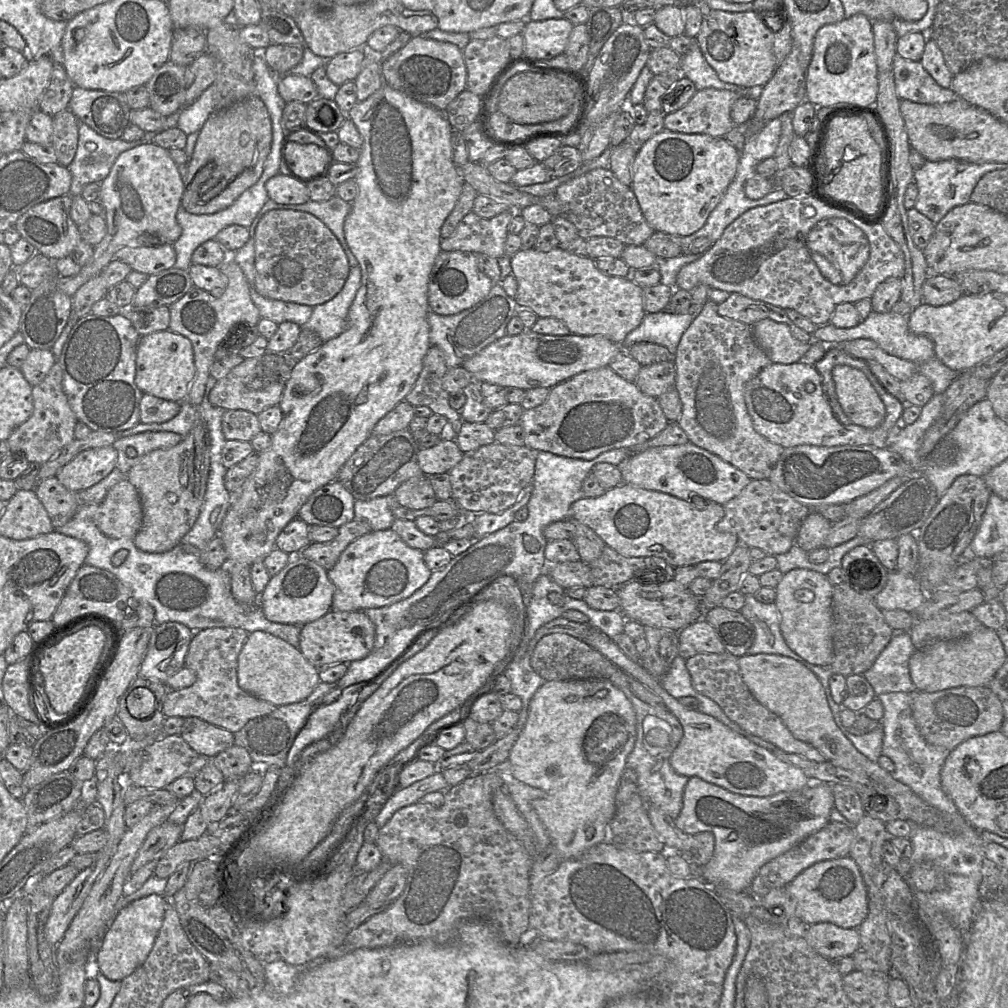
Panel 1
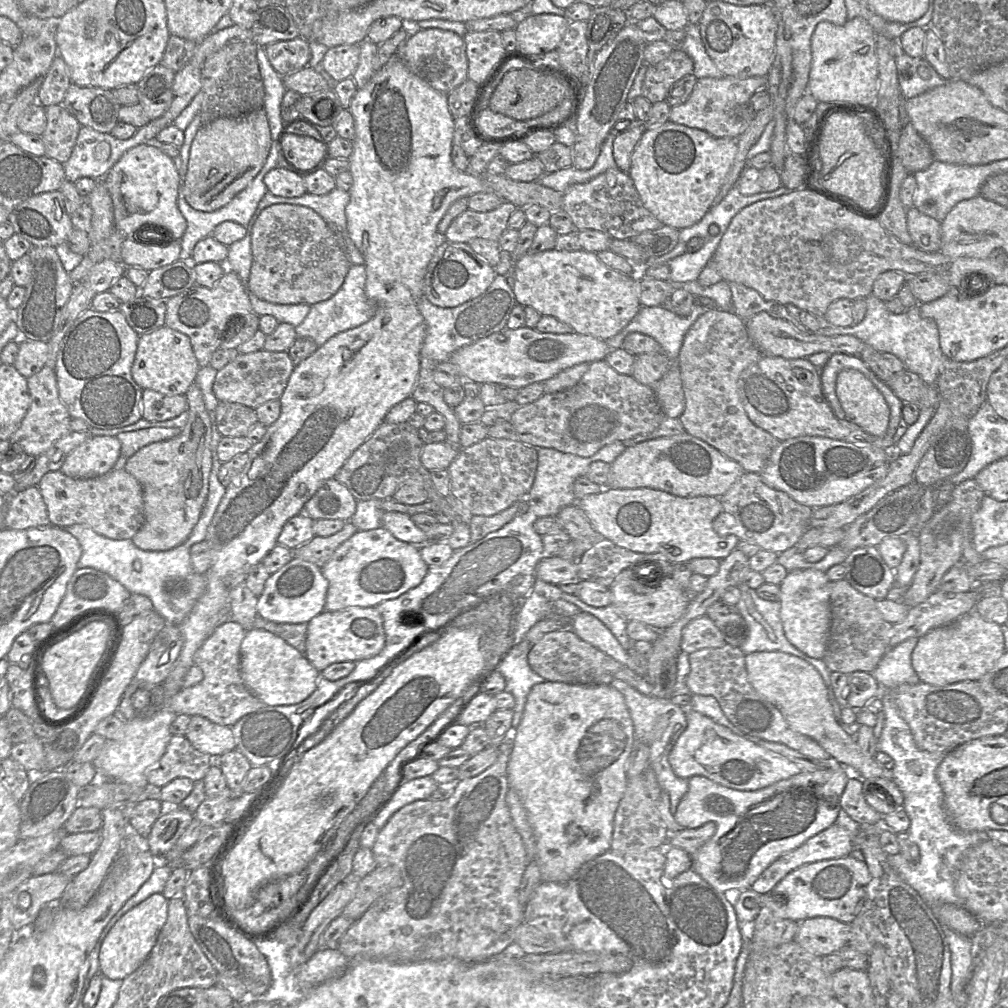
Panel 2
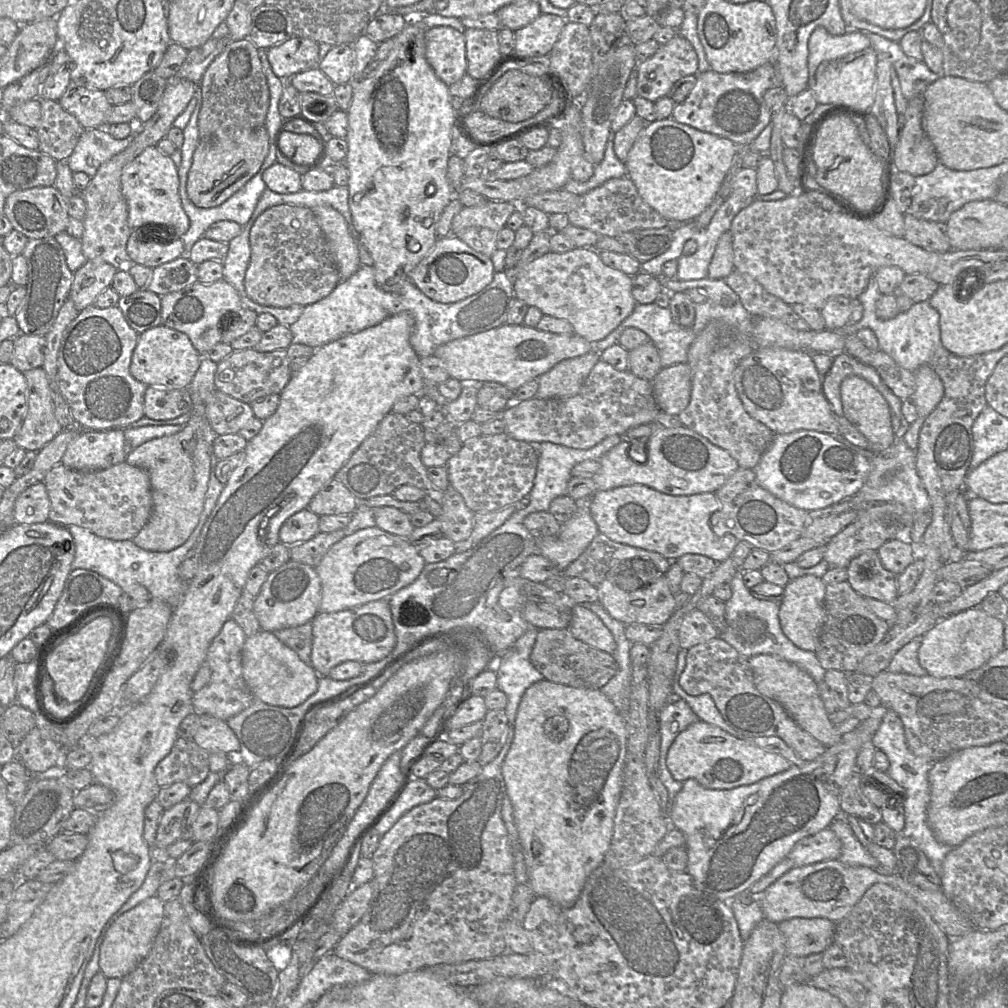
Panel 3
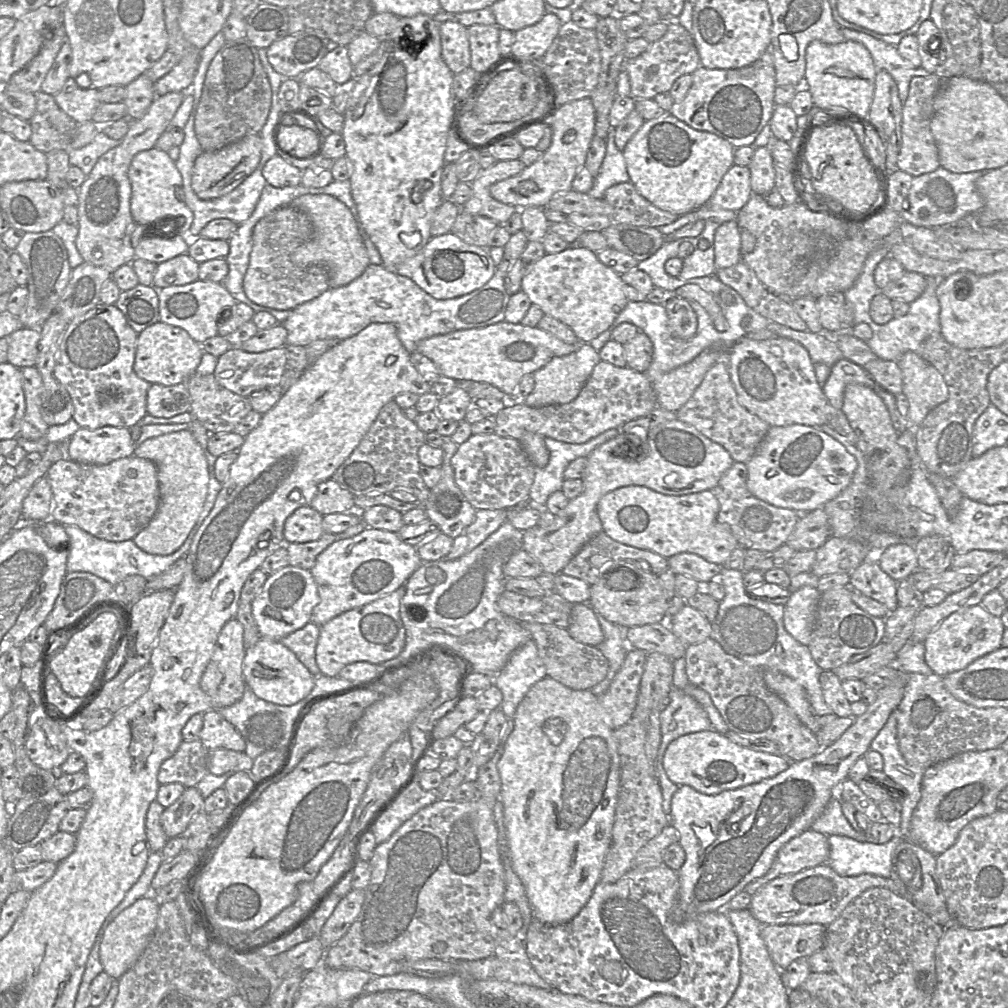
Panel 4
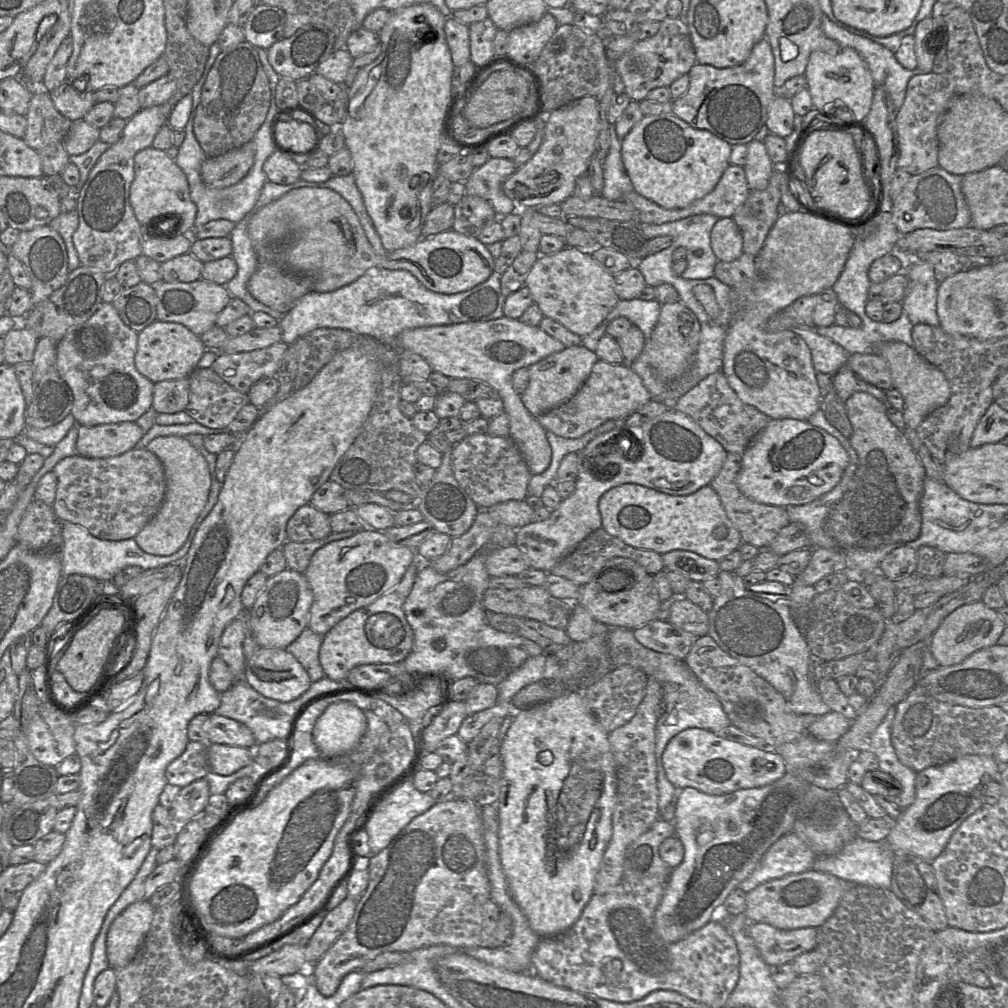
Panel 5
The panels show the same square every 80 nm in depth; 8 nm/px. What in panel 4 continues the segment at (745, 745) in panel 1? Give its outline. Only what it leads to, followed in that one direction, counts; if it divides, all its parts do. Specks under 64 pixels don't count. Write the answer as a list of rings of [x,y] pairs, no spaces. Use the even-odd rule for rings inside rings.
[[[576,603],[572,606],[571,621],[567,627],[576,641],[590,646],[598,646],[604,640],[596,613],[588,603]],[[714,728],[676,738],[668,745],[663,758],[664,769],[673,783],[678,786],[688,785],[707,795],[716,795],[775,777],[785,771],[790,763],[782,755],[738,745]]]

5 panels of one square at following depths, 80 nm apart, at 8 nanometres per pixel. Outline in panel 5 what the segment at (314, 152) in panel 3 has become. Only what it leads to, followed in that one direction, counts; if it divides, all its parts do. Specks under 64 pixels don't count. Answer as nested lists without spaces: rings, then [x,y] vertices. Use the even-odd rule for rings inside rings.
[[[280,120],[275,128],[279,144],[289,152],[304,153],[313,145],[314,132],[305,120]]]

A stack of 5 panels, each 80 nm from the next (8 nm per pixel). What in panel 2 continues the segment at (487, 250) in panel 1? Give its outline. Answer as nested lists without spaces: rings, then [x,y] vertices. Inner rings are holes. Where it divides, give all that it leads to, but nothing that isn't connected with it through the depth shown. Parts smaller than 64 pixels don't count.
[[[503,201],[499,207],[489,212],[481,213],[467,209],[453,220],[444,240],[468,244],[475,238],[483,238],[498,242],[503,232],[508,229],[508,219],[517,209],[520,208],[507,201]]]

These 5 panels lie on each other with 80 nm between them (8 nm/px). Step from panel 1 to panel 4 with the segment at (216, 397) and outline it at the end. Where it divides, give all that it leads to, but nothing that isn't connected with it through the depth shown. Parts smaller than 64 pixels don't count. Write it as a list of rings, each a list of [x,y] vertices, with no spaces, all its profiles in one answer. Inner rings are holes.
[[[286,347],[274,348],[260,353],[249,353],[239,348],[230,348],[218,357],[214,370],[216,381],[224,388],[243,397],[252,393],[279,386],[286,364]]]

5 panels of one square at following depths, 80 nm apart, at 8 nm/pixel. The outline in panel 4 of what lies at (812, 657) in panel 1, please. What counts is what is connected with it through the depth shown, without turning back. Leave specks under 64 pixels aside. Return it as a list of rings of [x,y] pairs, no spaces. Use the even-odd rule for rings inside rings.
[[[803,586],[791,592],[784,605],[785,629],[794,639],[806,646],[810,643],[815,611],[821,594],[815,587]]]

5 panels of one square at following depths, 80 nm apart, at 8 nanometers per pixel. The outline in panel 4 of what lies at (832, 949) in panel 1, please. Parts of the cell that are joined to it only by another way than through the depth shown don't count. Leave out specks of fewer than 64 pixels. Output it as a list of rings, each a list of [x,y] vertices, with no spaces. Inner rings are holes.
[[[821,924],[763,925],[761,937],[775,966],[782,970],[798,958],[824,947],[826,926]]]

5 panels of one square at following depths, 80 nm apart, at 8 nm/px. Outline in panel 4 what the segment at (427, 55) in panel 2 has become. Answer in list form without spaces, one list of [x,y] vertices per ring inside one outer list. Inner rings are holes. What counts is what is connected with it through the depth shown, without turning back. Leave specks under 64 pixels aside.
[[[457,21],[439,25],[441,57],[453,74],[470,66],[470,48],[467,27]]]

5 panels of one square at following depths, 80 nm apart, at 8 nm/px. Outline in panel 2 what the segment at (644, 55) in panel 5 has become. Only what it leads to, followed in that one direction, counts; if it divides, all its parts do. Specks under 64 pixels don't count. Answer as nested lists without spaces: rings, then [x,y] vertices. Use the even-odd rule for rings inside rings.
[[[673,49],[666,59],[647,67],[642,86],[642,96],[652,105],[665,100],[671,86],[684,76],[691,75],[693,68],[693,60],[682,49]]]

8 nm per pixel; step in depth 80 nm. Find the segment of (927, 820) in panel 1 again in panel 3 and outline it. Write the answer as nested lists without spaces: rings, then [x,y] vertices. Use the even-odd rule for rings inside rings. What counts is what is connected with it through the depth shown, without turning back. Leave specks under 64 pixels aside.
[[[759,654],[748,659],[753,672],[754,684],[763,695],[783,706],[793,720],[825,747],[836,745],[842,735],[829,720],[817,685],[809,673],[794,663],[770,654]]]

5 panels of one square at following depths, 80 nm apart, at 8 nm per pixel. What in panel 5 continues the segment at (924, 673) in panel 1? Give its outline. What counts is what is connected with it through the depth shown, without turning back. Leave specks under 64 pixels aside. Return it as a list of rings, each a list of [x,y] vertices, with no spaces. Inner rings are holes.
[[[980,600],[960,606],[950,613],[930,637],[928,647],[939,666],[955,665],[976,651],[995,645],[1005,627],[999,612]]]

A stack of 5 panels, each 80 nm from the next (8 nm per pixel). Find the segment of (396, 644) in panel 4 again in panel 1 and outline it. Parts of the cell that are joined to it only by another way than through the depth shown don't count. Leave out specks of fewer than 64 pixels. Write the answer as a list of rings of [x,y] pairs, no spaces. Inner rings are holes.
[[[330,610],[316,621],[302,626],[299,638],[300,651],[316,668],[346,663],[366,657],[374,647],[375,626],[363,611]]]

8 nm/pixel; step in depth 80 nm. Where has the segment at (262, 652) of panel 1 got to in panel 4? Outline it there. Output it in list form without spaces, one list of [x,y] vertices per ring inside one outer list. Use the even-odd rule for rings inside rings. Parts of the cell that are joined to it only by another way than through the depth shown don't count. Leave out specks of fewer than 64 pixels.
[[[261,637],[245,650],[243,676],[247,688],[267,702],[292,706],[304,699],[314,688],[315,677],[296,655],[279,640]]]

